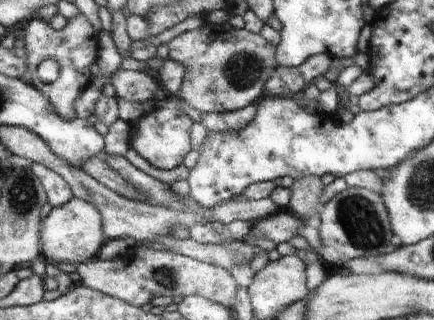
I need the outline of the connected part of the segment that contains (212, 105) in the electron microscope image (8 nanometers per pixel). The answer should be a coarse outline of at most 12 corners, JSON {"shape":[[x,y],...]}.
{"shape":[[230,24],[175,37],[177,98],[202,113],[265,96],[275,49]]}

